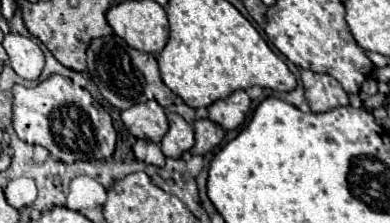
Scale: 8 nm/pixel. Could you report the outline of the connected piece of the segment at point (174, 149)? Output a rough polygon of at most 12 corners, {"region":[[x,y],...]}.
{"region":[[178,113],[168,115],[170,131],[162,153],[180,159],[194,145],[194,129]]}

